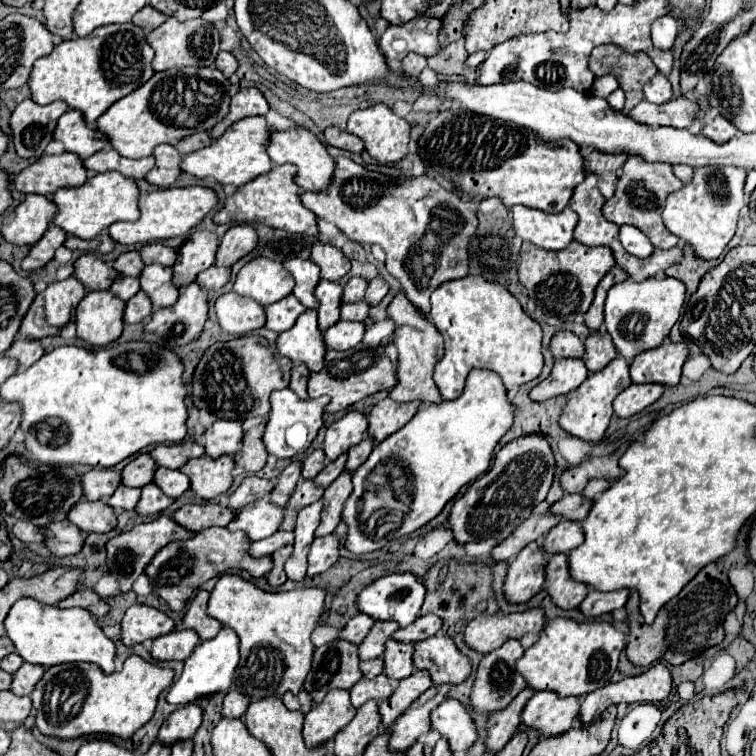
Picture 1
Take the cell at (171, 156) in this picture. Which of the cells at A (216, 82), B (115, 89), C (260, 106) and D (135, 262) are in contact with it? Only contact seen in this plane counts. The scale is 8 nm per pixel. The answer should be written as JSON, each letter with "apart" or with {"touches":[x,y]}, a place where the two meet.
{"A":{"touches":[162,143]},"B":"apart","C":"apart","D":"apart"}

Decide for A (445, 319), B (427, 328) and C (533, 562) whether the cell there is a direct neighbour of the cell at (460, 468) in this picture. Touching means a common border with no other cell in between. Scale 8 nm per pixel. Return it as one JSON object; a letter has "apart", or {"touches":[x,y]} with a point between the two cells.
{"A":{"touches":[467,376]},"B":{"touches":[431,402]},"C":"apart"}

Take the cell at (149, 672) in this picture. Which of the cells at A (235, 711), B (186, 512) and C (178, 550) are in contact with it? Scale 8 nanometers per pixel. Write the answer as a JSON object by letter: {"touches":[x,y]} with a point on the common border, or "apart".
{"A":"apart","B":"apart","C":"apart"}

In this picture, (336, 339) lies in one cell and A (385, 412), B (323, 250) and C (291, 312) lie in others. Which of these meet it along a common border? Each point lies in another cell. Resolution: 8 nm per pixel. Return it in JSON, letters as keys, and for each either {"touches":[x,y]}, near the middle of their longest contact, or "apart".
{"A":"apart","B":"apart","C":"apart"}

